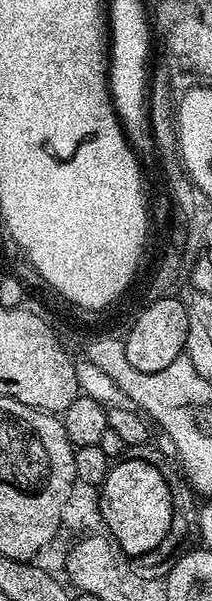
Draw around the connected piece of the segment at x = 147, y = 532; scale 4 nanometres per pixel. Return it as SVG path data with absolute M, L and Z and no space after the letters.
M120 459L108 467L107 477L99 488L99 515L105 528L107 524L106 531L113 537L118 551L130 558L153 550L153 546L165 538L173 506L168 477L163 476L162 470L147 460L127 459Z

